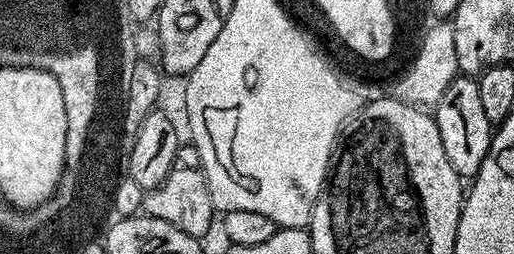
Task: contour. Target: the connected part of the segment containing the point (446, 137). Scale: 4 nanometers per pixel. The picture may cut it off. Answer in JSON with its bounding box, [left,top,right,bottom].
[435,75,494,179]

